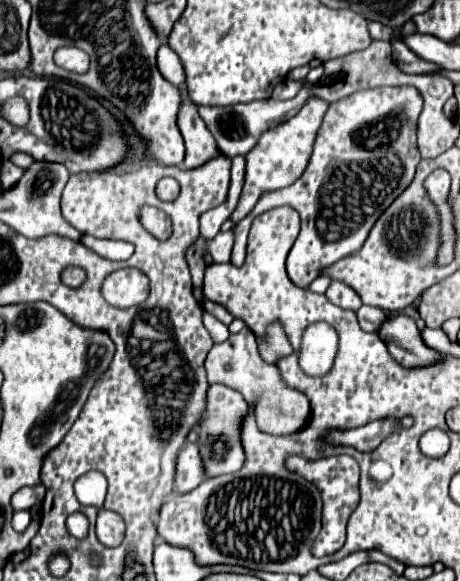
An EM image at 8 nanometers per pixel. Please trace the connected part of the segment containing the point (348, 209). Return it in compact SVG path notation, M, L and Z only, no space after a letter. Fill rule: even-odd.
M399 86L399 88L373 88L373 90L361 90L355 92L335 104L331 104L325 112L325 118L321 122L321 128L315 138L313 156L309 160L307 170L303 176L289 188L275 190L271 194L265 194L263 200L255 204L255 208L243 218L239 224L233 226L235 244L231 254L231 264L241 267L246 257L248 235L251 222L255 216L263 214L265 210L271 210L275 206L291 206L301 216L301 234L297 242L293 244L289 256L287 256L287 274L289 280L299 288L309 288L309 284L331 264L337 260L353 254L363 246L367 240L371 226L377 222L377 218L391 206L391 202L411 184L415 176L415 168L421 160L415 140L417 130L417 118L421 114L423 100L419 98L419 92L411 86Z

